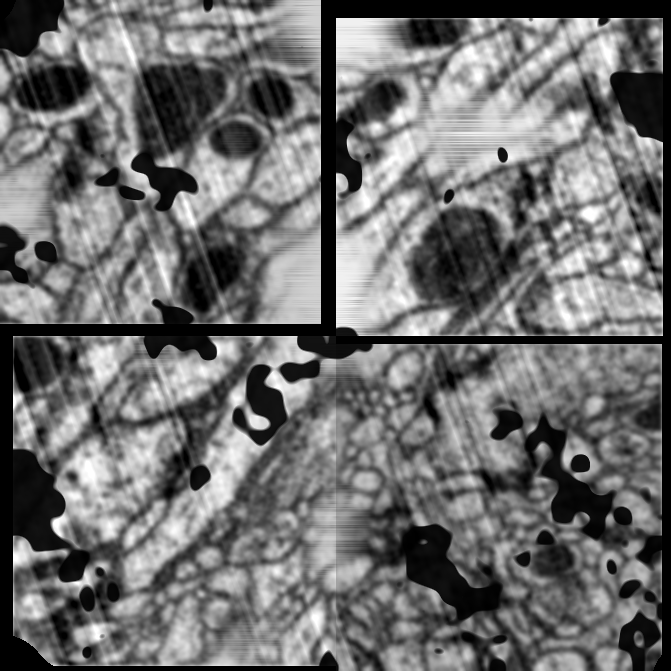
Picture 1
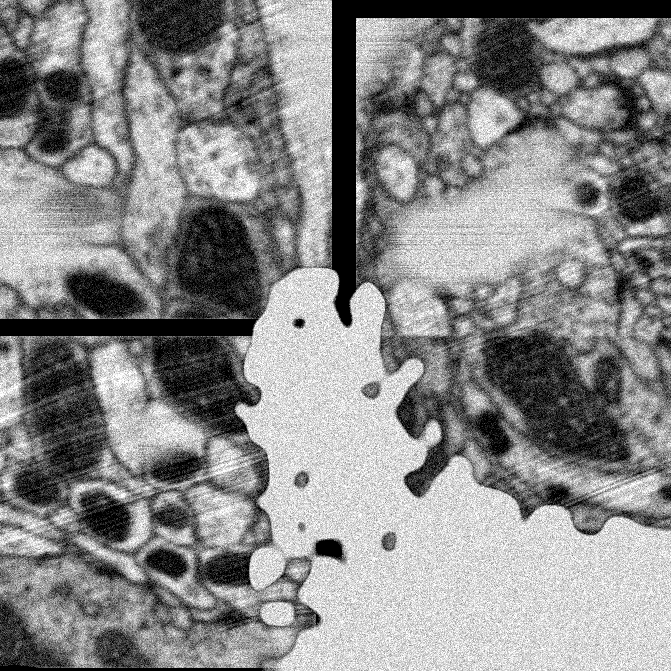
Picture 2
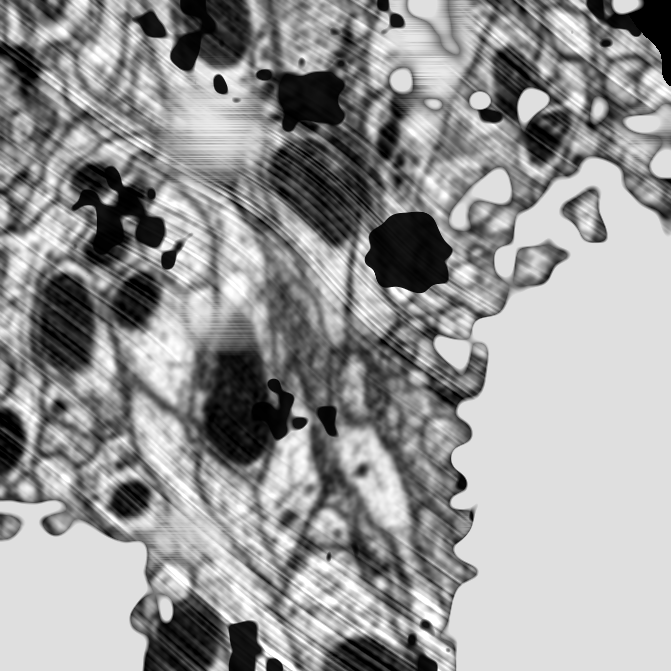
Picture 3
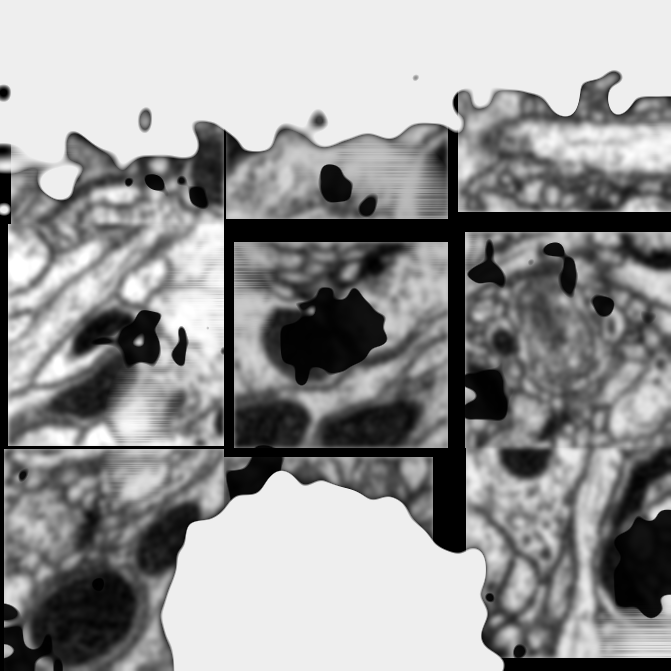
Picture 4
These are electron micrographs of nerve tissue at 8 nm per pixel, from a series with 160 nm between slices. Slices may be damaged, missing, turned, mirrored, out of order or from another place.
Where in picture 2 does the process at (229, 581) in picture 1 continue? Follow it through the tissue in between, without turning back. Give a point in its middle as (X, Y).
(438, 75)

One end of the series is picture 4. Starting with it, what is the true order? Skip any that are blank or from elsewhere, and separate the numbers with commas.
4, 1, 3, 2

